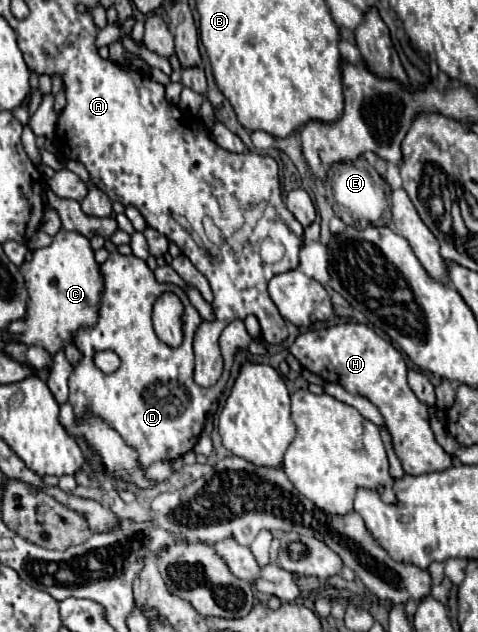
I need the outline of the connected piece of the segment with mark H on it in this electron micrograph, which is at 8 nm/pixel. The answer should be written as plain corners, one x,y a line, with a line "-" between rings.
359,322
335,324
323,330
303,332
295,338
289,352
301,362
301,366
325,382
341,384
347,392
365,396
373,402
389,428
395,444
395,452
403,464
405,474
441,472
453,464
453,458
437,444
429,426
427,406
413,394
407,384
407,366
403,356
391,342
383,340
375,330

